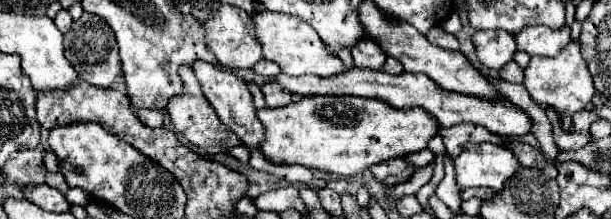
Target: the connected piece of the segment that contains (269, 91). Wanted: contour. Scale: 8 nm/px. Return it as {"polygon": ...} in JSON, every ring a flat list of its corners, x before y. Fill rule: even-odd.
{"polygon":[[269,83,263,87,263,95,267,99,269,107,283,107,291,103,291,93,285,91,283,87,279,87,277,83]]}

